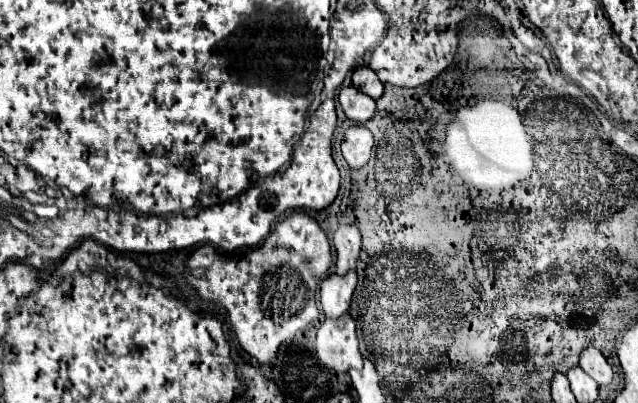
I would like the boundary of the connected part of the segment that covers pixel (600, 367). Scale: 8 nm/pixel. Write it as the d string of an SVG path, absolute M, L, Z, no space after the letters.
M586 346L582 352L580 352L580 368L590 376L594 378L600 386L608 386L612 382L612 368L610 364L606 362L604 354L594 348L594 346Z

